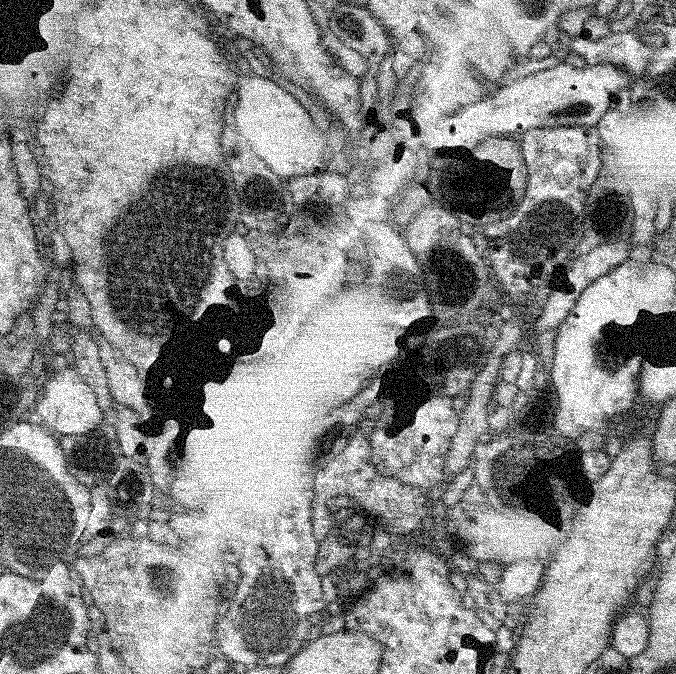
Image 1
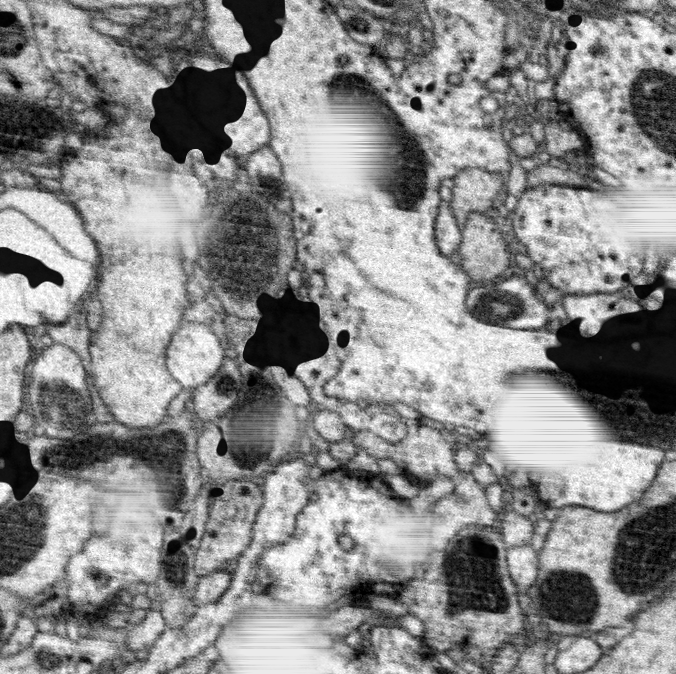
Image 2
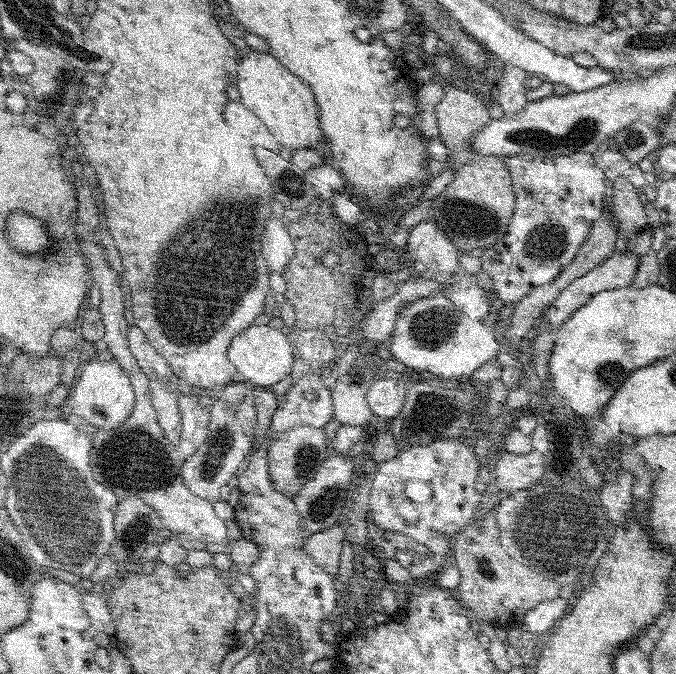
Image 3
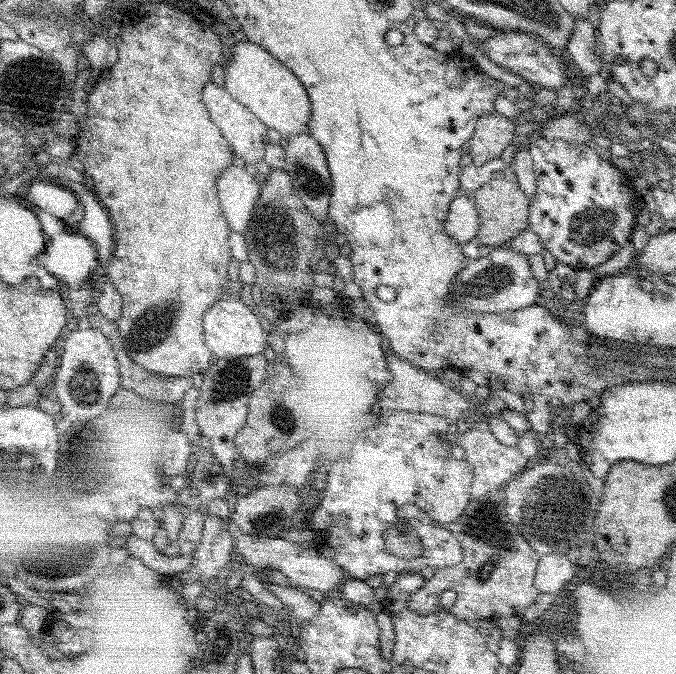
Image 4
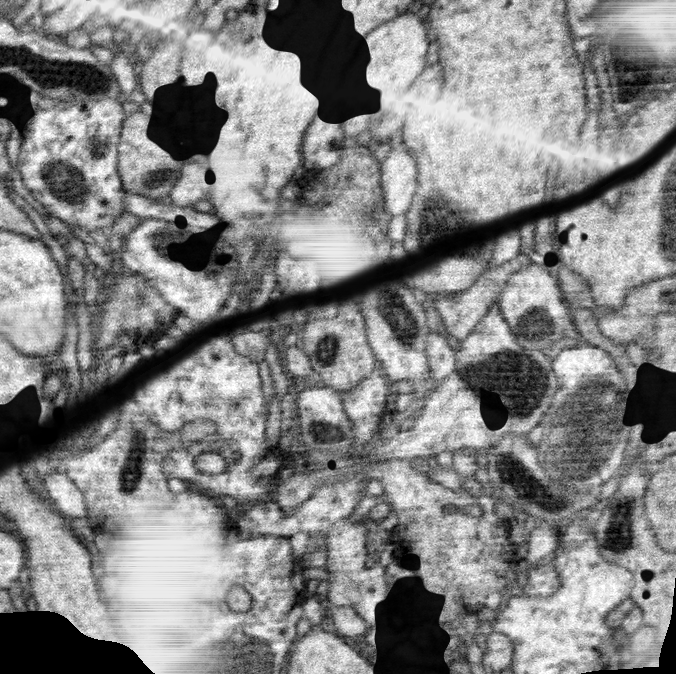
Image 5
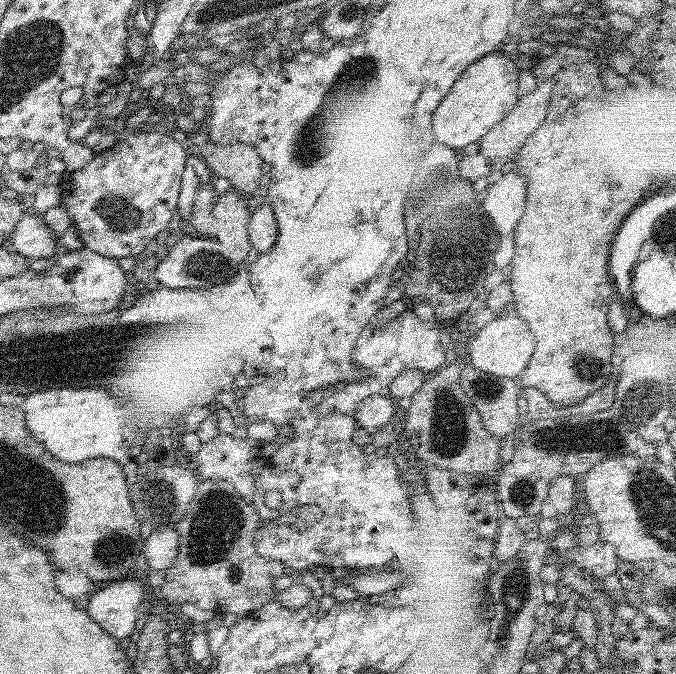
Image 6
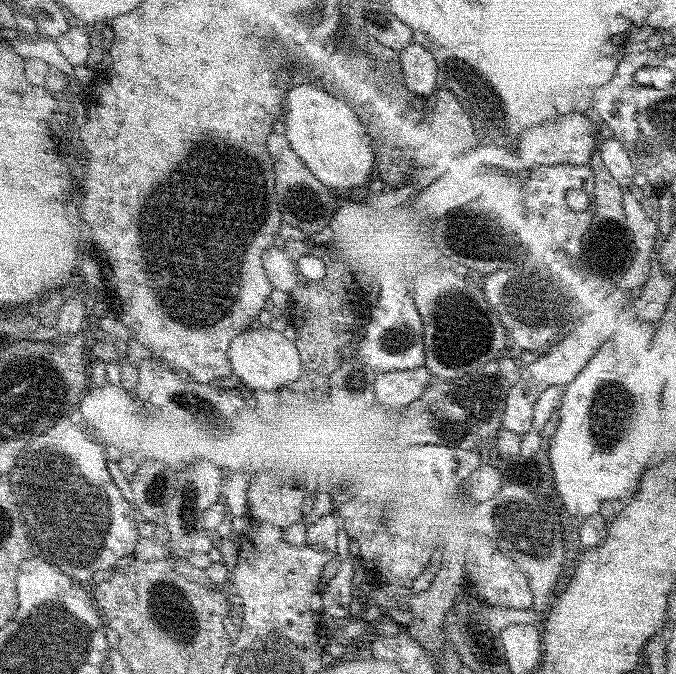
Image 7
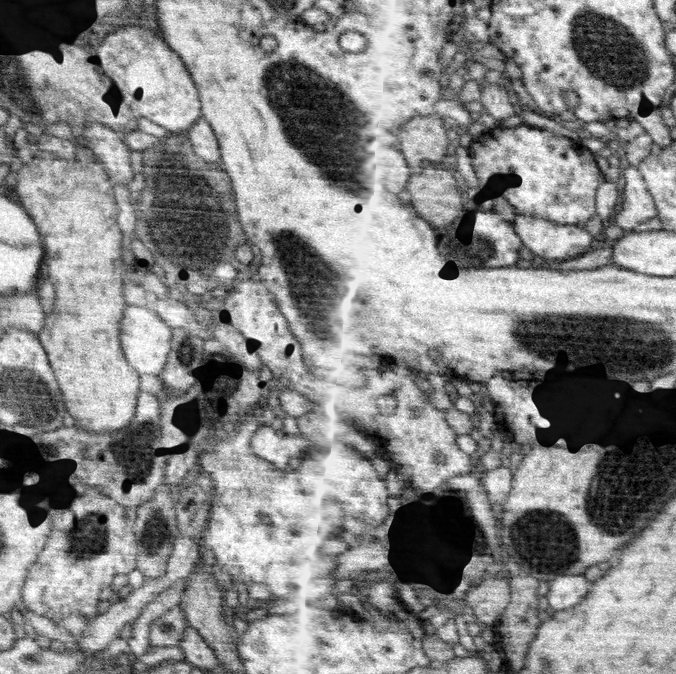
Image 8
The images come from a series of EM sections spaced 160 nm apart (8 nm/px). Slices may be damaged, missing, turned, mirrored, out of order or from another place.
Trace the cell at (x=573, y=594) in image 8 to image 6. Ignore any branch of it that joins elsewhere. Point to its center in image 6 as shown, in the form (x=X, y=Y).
(x=116, y=611)

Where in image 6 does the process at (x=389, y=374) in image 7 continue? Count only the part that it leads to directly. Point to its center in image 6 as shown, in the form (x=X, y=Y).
(x=373, y=412)

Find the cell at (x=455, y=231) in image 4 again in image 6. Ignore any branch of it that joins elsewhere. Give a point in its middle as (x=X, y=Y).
(x=262, y=230)

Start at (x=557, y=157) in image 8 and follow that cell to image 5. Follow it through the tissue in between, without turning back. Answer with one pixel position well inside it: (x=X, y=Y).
(x=67, y=153)

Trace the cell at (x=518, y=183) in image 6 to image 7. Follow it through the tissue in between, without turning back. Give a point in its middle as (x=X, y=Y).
(x=282, y=271)

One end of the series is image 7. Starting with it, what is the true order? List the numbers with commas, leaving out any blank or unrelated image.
7, 1, 3, 5, 4, 6, 2, 8

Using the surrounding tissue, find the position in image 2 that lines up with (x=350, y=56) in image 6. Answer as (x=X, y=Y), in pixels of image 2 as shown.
(x=361, y=72)

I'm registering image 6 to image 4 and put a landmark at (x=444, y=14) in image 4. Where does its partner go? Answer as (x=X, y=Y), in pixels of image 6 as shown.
(x=288, y=36)

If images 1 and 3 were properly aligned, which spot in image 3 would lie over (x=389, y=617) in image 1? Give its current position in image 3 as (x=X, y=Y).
(x=401, y=666)

